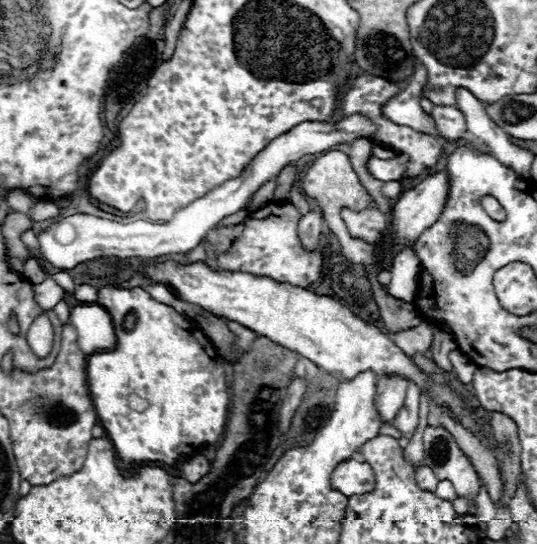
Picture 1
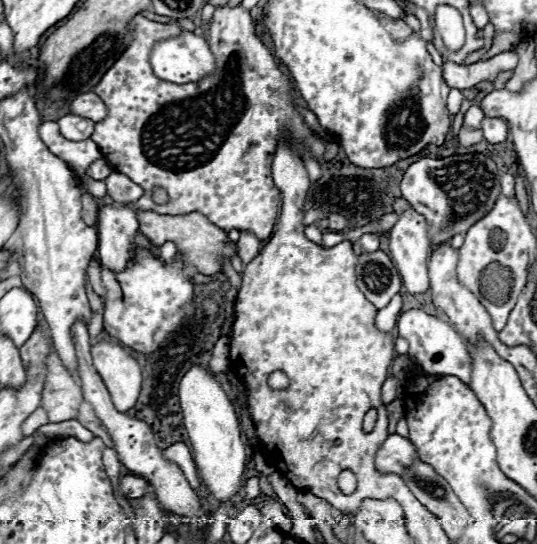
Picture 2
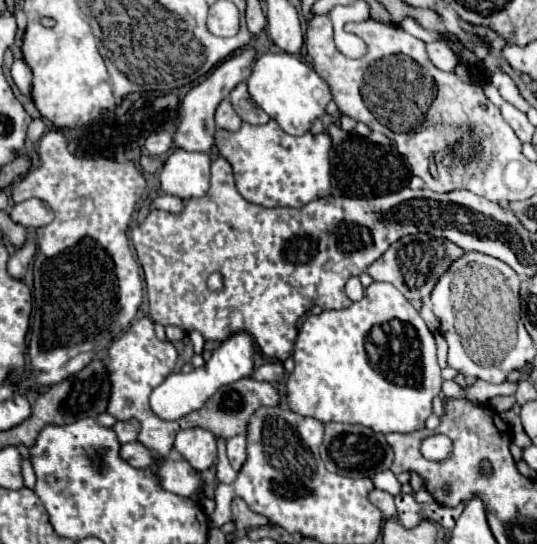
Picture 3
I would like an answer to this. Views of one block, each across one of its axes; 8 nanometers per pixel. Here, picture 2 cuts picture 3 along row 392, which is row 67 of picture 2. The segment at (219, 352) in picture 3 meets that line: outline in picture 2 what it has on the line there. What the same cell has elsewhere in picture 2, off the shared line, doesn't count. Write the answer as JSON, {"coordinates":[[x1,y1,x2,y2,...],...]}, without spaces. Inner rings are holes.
{"coordinates":[[182,30,174,38,154,44,150,66,166,82,198,82,214,72,214,56,204,36]]}

